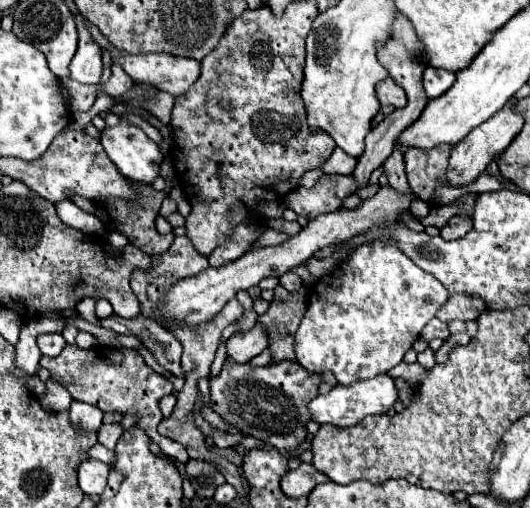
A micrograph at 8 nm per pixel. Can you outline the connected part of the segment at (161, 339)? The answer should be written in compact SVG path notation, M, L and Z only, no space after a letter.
M111 314L109 318L99 320L99 326L113 330L117 334L133 334L141 338L145 348L155 356L155 360L165 370L169 370L173 376L185 378L183 368L181 368L181 344L173 338L171 332L159 326L159 322L145 318L145 316L125 320L125 318L119 318L117 314Z

